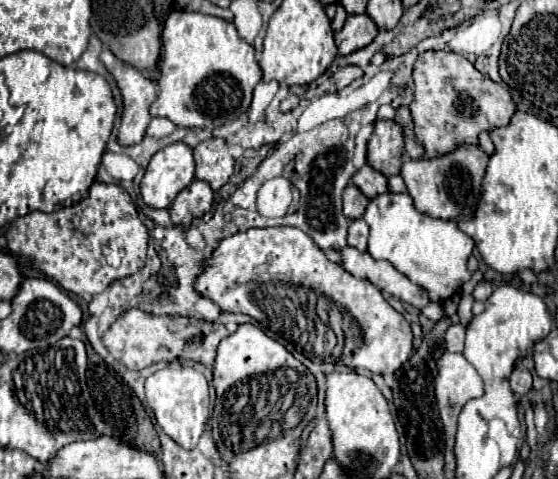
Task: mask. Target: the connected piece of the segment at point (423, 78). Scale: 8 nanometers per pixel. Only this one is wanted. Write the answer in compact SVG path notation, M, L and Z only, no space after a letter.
M425 51L417 57L413 69L415 101L411 117L415 135L425 147L425 157L449 153L459 143L477 143L481 131L493 131L509 125L515 103L507 89L483 75L469 59L451 51Z

